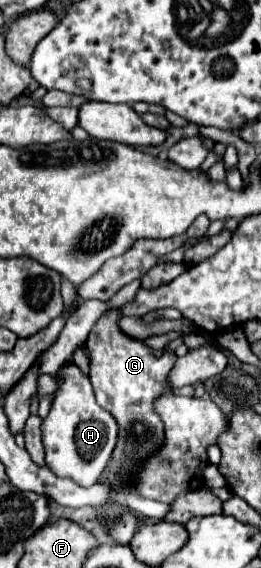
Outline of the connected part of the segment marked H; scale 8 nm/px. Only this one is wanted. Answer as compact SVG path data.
M75 363L61 365L57 377L59 385L51 401L51 411L41 423L45 463L57 477L71 477L73 481L77 481L77 485L89 487L99 481L107 461L111 459L119 425L115 417L95 401L89 377Z

